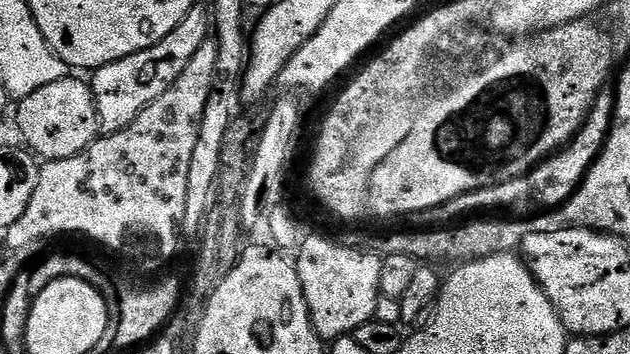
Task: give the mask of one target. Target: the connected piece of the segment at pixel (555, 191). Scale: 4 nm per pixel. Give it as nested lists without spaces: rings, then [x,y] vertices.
[[[603,88],[596,96],[594,106],[590,109],[578,133],[562,147],[551,153],[545,162],[539,162],[533,170],[526,173],[525,178],[513,178],[504,184],[492,184],[467,194],[456,196],[442,206],[434,206],[431,210],[423,210],[417,215],[419,227],[434,228],[439,224],[458,224],[471,216],[482,216],[485,210],[511,210],[511,215],[524,216],[529,210],[550,210],[561,208],[573,198],[574,193],[582,185],[586,173],[594,166],[595,160],[601,156],[606,147],[606,140],[610,136],[614,118],[614,94],[610,88]]]

